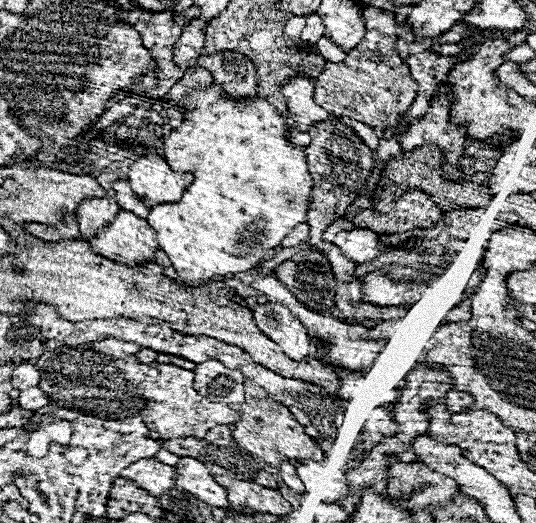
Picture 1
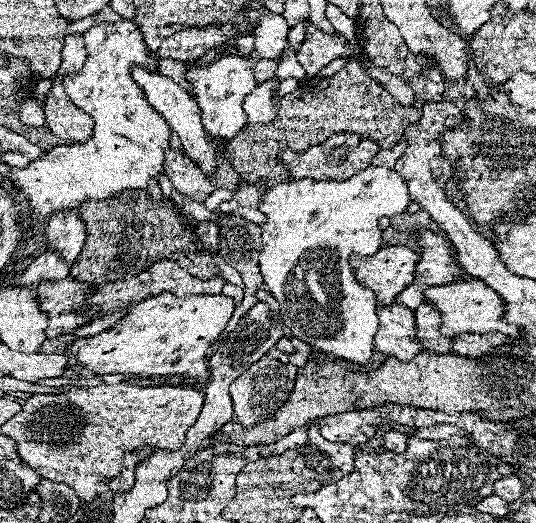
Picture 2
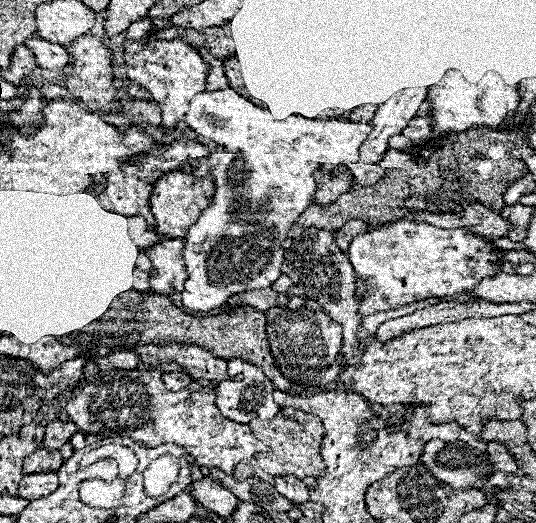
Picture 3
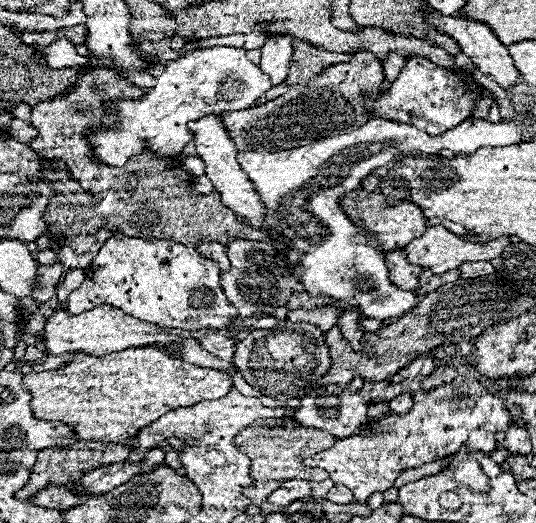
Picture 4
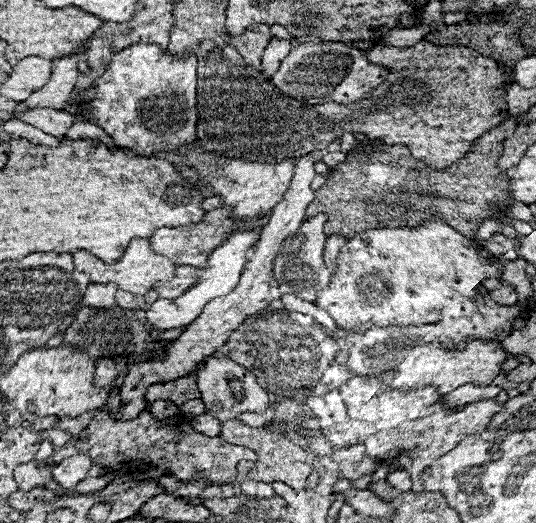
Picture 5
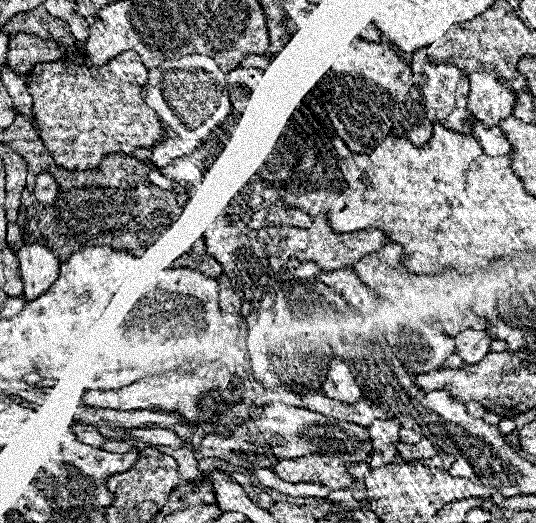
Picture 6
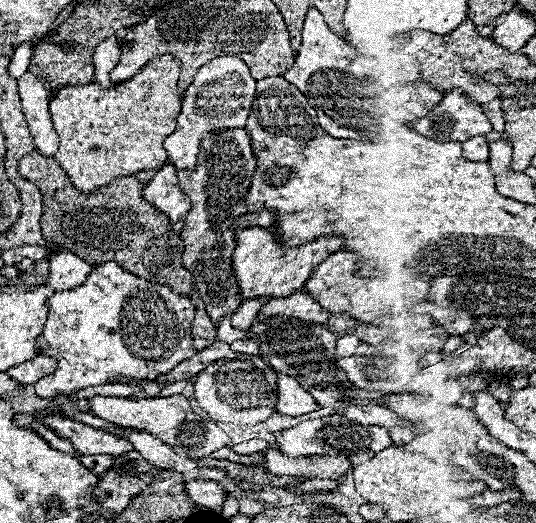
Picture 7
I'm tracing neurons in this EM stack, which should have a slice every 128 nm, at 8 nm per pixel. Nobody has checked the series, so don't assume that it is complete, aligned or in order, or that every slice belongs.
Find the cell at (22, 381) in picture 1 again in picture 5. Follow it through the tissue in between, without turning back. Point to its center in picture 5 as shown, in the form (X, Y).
(29, 476)

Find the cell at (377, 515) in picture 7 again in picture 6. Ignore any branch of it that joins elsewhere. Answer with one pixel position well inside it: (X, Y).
(365, 517)

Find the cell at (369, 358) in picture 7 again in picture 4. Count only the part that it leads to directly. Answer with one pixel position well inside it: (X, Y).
(302, 181)

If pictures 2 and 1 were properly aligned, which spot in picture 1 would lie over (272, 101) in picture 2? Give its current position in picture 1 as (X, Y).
(299, 19)

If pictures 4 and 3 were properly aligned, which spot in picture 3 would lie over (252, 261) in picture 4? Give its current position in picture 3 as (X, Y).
(316, 240)

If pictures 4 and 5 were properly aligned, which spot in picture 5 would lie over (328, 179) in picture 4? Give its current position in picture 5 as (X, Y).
(231, 192)

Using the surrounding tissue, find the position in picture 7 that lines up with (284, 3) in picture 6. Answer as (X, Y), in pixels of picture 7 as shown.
(306, 22)

